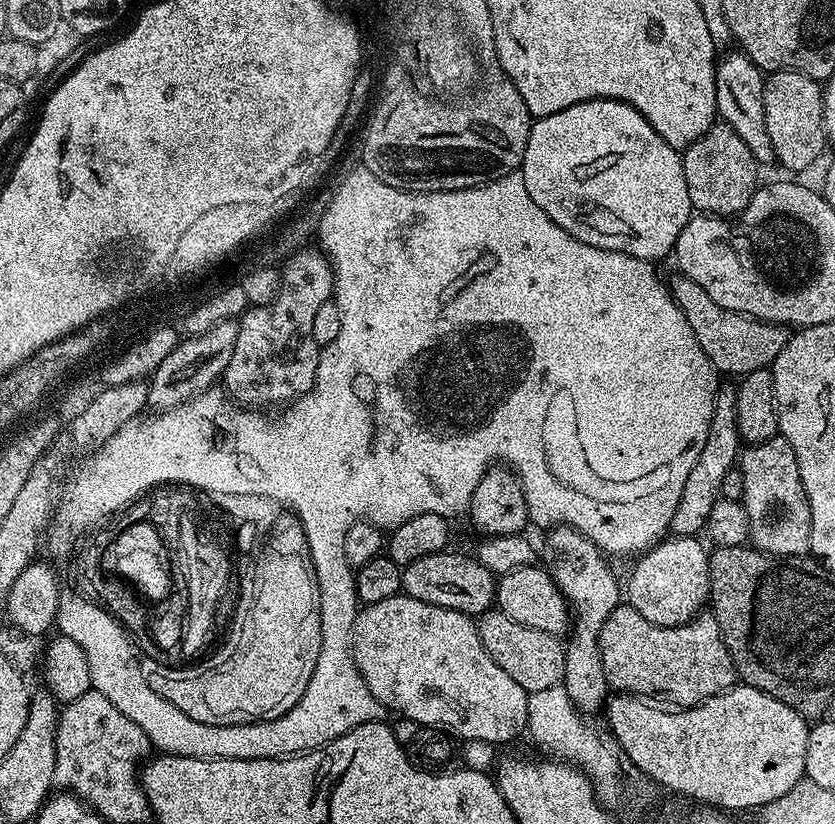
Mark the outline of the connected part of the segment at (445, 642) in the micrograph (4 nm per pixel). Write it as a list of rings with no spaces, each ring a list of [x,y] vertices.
[[[399,594],[385,601],[361,607],[352,631],[352,657],[366,682],[370,694],[382,702],[389,713],[413,720],[422,726],[446,726],[449,733],[464,740],[481,740],[484,744],[508,744],[528,727],[528,693],[486,654],[478,638],[476,620],[458,610],[430,606],[418,598]]]

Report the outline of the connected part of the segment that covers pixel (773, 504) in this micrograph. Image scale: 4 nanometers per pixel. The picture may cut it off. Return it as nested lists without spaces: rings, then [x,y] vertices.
[[[776,435],[766,442],[745,447],[738,457],[740,473],[744,475],[744,499],[742,501],[748,519],[748,538],[751,547],[770,556],[804,556],[810,548],[810,502],[802,486],[802,474],[798,474],[798,458],[784,437]]]

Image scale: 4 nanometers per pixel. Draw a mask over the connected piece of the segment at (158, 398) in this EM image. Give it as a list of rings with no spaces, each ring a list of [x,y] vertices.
[[[236,320],[218,322],[218,326],[206,330],[200,336],[181,339],[147,381],[148,408],[157,413],[167,412],[169,408],[177,408],[179,404],[185,404],[209,391],[215,385],[212,383],[215,380],[217,383],[223,377],[226,366],[230,366],[230,357],[234,355],[234,342],[238,342]]]

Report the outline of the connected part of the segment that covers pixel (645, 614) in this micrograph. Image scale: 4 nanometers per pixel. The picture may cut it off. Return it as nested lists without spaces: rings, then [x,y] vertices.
[[[672,536],[671,538],[661,539],[653,544],[639,557],[640,560],[632,568],[632,573],[628,576],[628,584],[626,580],[626,600],[632,605],[634,610],[638,610],[638,614],[642,614],[642,618],[646,618],[646,622],[654,622],[654,626],[678,626],[684,624],[688,620],[692,620],[696,616],[701,615],[700,608],[709,603],[708,595],[708,557],[709,553],[704,552],[704,548],[699,544],[699,539],[691,536]]]

